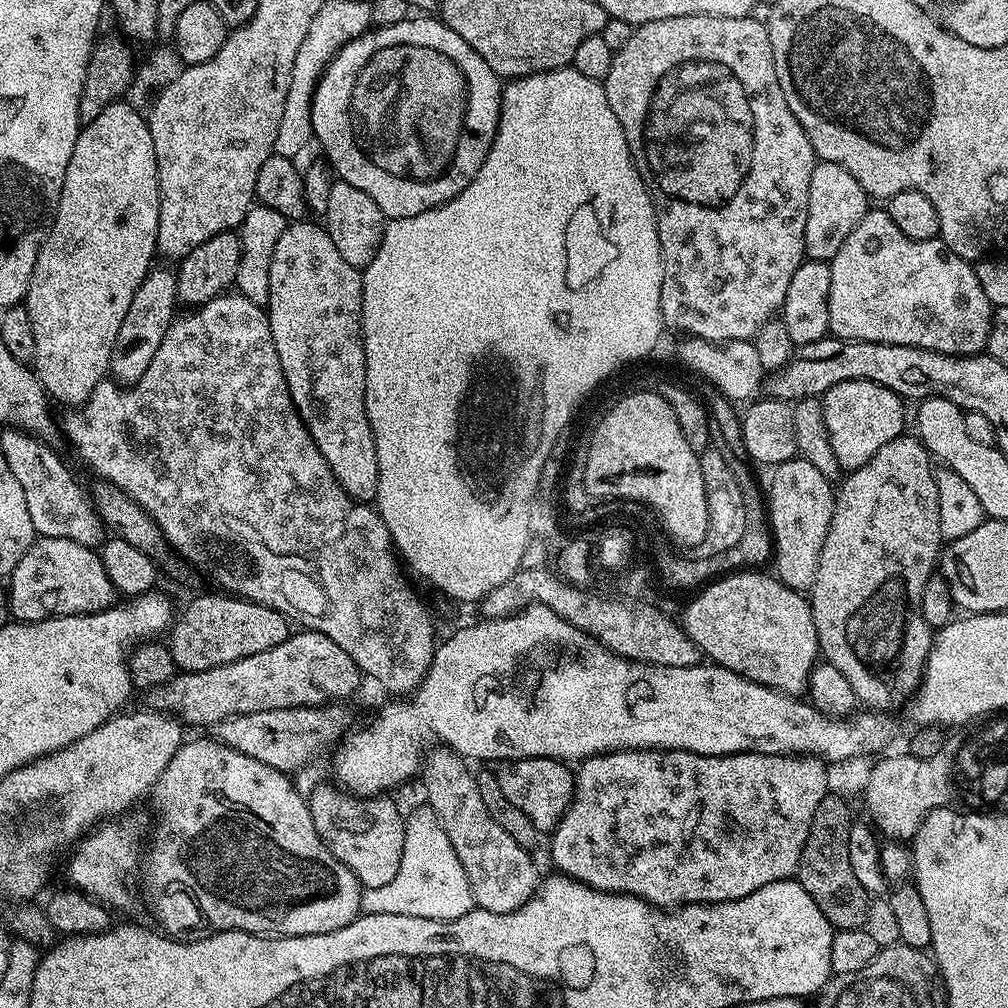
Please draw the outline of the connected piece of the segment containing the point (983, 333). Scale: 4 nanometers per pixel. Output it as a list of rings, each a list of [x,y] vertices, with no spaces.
[[[870,210],[854,226],[854,230],[842,242],[838,254],[830,261],[830,298],[828,299],[828,330],[838,340],[865,340],[866,342],[878,342],[879,344],[901,344],[911,348],[924,348],[927,352],[940,352],[943,356],[974,356],[983,353],[988,346],[988,335],[992,325],[994,305],[986,298],[982,286],[976,277],[976,269],[969,261],[963,260],[958,254],[954,254],[944,241],[937,238],[934,240],[911,240],[894,226],[894,222],[888,216],[887,211]]]

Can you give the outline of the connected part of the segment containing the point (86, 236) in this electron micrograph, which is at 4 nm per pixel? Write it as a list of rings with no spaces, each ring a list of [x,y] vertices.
[[[117,102],[106,106],[94,122],[83,125],[80,129],[80,137],[76,140],[74,150],[70,154],[70,162],[66,166],[66,174],[60,191],[60,201],[56,203],[56,211],[52,223],[41,243],[40,250],[36,254],[36,261],[32,270],[32,277],[28,283],[26,297],[26,309],[28,312],[29,326],[32,328],[34,340],[34,371],[40,380],[40,385],[48,393],[53,401],[61,400],[64,406],[79,406],[85,404],[90,394],[109,375],[112,363],[112,351],[118,338],[118,330],[122,326],[122,318],[126,318],[126,310],[130,310],[130,302],[138,286],[147,278],[154,261],[152,256],[157,255],[156,235],[158,234],[158,222],[160,221],[160,183],[156,177],[156,155],[154,154],[154,142],[150,138],[147,119],[139,116],[130,105],[125,102]]]

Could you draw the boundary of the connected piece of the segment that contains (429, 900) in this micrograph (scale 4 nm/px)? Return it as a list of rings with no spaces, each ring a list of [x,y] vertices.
[[[421,806],[412,813],[407,813],[404,822],[404,841],[402,842],[402,862],[398,866],[398,874],[394,874],[391,882],[386,886],[365,888],[360,893],[360,910],[365,916],[370,914],[402,914],[414,918],[430,918],[431,920],[457,920],[473,911],[474,901],[472,887],[466,874],[460,871],[458,854],[450,846],[450,838],[442,830],[438,818],[431,808]]]

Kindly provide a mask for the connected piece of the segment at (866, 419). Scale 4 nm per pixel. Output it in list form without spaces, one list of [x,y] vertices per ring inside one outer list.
[[[869,380],[838,382],[829,392],[824,393],[822,403],[832,452],[839,458],[843,469],[860,468],[870,462],[870,458],[874,458],[874,454],[878,454],[886,442],[905,431],[905,401],[881,384]]]

